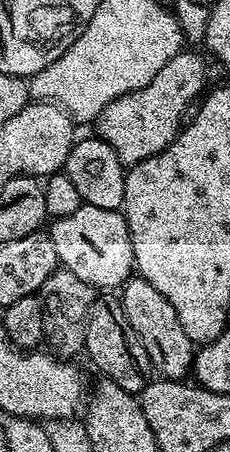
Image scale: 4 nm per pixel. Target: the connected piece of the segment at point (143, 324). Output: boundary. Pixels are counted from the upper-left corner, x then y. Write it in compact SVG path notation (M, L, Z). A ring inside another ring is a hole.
M134 276L120 287L119 297L123 312L127 312L131 328L139 336L143 348L147 348L149 365L160 377L184 379L193 369L195 343L183 332L183 324L179 324L179 316L175 316L175 308L152 286L140 276ZM158 370L158 371L157 371Z

